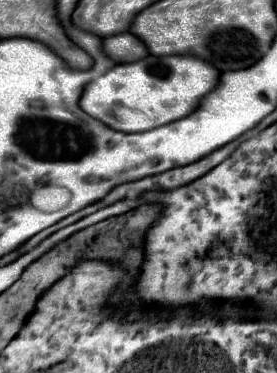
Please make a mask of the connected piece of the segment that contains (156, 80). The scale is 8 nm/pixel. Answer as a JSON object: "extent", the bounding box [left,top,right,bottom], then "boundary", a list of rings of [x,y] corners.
{"extent":[79,56,219,132],"boundary":[[[147,56],[131,64],[115,64],[107,74],[89,82],[79,108],[119,132],[145,132],[191,114],[203,94],[219,82],[219,70],[195,56]]]}

